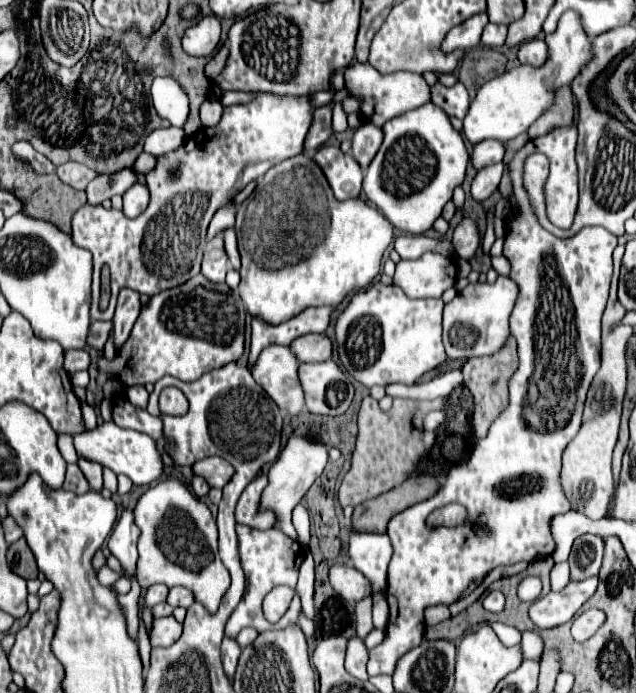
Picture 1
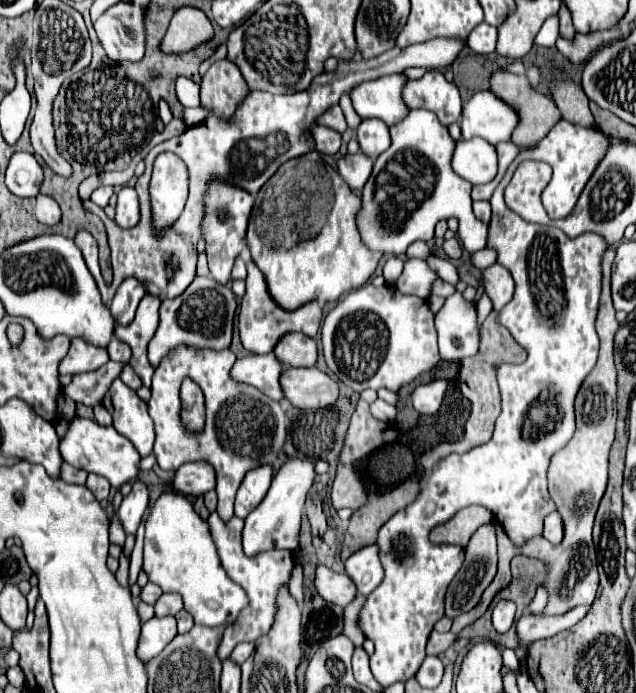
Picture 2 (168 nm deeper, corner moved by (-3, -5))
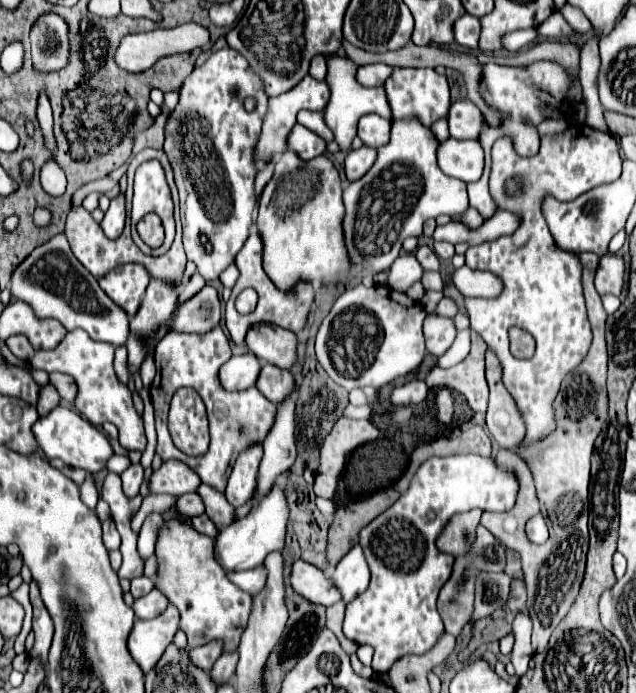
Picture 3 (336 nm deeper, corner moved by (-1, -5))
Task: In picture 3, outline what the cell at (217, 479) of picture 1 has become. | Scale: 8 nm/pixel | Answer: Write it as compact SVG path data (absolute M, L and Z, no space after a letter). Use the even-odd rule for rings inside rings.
M176 459L164 461L160 469L152 471L148 479L150 493L168 493L174 497L196 491L198 485L200 485L200 477L188 465Z

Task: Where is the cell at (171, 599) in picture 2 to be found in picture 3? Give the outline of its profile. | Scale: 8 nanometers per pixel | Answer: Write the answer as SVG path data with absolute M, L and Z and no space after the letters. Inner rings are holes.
M152 589L148 595L144 595L140 599L134 599L134 605L132 605L138 619L152 619L152 617L160 615L166 607L168 607L168 599L158 589Z

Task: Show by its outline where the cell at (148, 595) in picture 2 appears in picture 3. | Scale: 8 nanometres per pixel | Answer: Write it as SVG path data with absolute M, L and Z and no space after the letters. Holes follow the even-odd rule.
M136 577L136 579L130 581L130 585L132 585L130 593L132 593L134 599L138 599L138 597L142 597L142 595L146 595L154 589L154 583L148 577Z

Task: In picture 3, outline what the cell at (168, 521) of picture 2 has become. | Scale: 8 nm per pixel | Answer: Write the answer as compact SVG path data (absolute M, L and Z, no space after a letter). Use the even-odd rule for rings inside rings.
M178 517L168 519L158 535L158 577L156 589L160 589L172 605L180 611L180 629L188 637L188 649L206 645L210 641L222 641L222 653L236 651L240 635L248 623L252 597L240 587L232 585L226 571L212 555L212 539L196 535L196 531Z

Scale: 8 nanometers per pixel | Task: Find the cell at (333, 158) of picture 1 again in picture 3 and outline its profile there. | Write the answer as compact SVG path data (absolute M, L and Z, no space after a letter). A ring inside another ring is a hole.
M366 145L360 147L360 149L356 149L356 151L350 151L348 157L346 157L346 165L344 165L348 181L356 181L362 175L366 175L366 171L374 165L376 155L378 155L376 149L366 147Z

